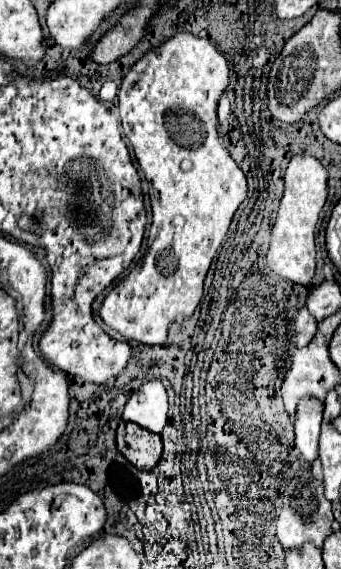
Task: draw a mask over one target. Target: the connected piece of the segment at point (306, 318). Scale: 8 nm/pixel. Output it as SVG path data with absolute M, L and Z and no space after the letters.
M301 308L295 318L295 342L297 348L305 348L317 332L317 320L307 312L307 308Z

